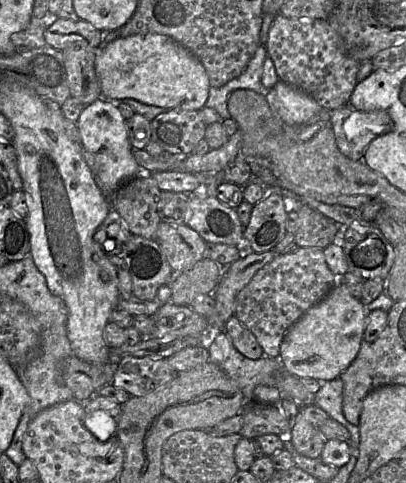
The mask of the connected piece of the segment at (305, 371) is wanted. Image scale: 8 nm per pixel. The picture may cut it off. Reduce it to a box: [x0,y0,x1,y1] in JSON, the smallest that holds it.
[278,283,368,381]

